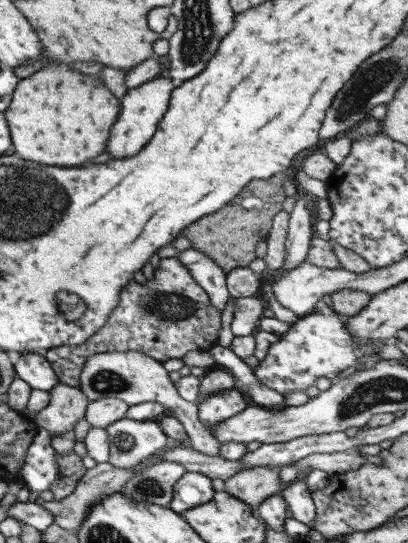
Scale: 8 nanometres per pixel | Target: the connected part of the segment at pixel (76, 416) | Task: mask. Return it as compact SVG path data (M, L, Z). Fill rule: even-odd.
M61 382L48 393L49 404L36 414L37 426L46 428L51 436L70 431L86 415L90 400L77 387Z

